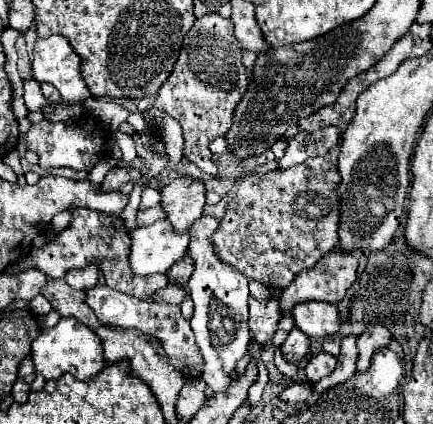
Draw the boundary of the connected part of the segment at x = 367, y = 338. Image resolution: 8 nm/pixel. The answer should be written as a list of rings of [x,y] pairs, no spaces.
[[[370,325],[366,329],[366,333],[362,333],[358,337],[358,341],[356,341],[356,345],[358,345],[356,369],[360,369],[360,373],[368,371],[374,351],[384,349],[390,341],[392,341],[392,335],[390,335],[390,331],[384,325]]]

